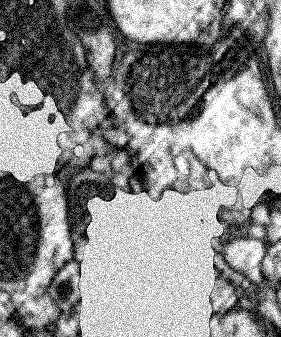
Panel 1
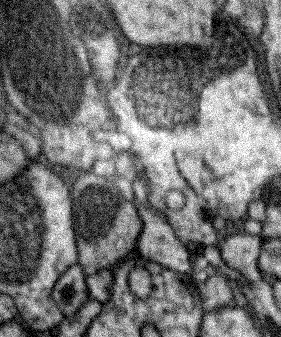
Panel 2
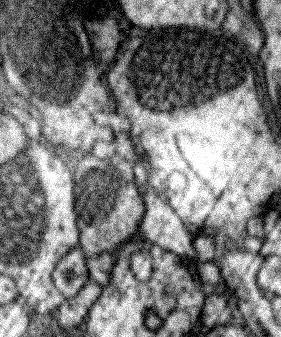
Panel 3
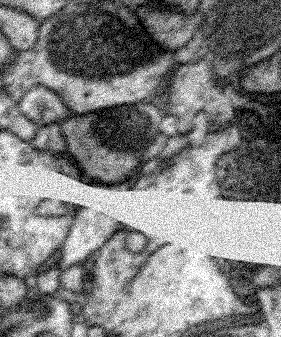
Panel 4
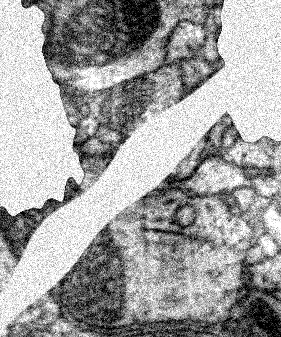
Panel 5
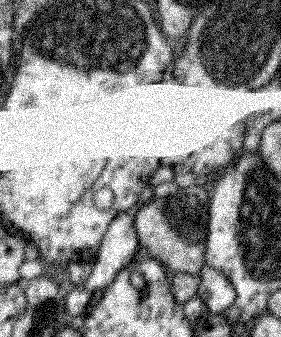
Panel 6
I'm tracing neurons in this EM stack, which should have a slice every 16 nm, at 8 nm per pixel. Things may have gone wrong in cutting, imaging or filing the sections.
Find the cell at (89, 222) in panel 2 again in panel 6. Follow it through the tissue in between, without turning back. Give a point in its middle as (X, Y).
(173, 228)

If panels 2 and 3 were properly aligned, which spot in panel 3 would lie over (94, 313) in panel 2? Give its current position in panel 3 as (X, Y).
(95, 296)

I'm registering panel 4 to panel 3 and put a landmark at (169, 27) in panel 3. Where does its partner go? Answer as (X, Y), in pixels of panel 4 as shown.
(280, 143)

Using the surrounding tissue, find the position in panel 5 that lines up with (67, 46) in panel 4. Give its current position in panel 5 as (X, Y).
(141, 13)

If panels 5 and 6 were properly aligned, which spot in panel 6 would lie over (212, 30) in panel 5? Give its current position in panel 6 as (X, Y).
(209, 319)

